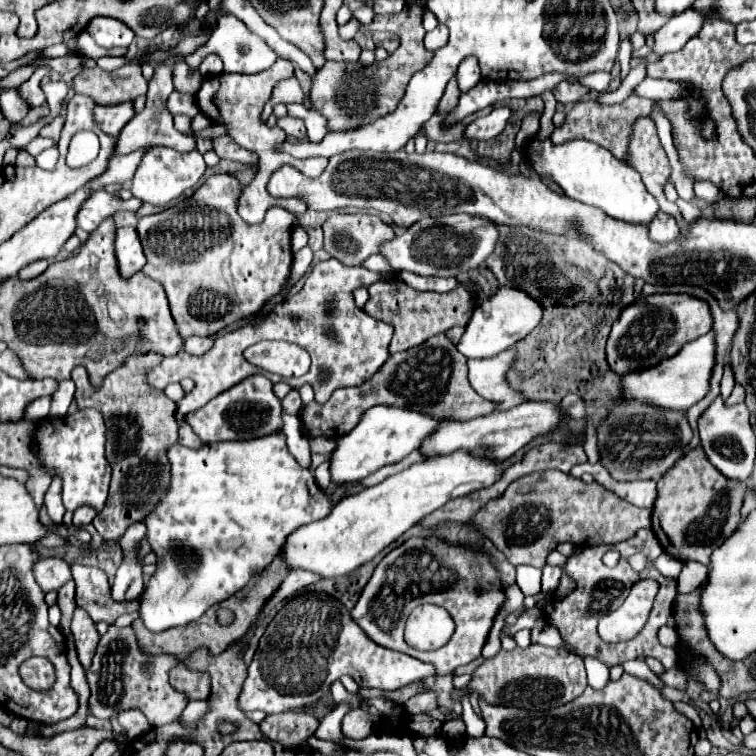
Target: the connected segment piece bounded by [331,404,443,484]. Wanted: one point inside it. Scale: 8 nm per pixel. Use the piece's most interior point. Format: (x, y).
(386, 434)

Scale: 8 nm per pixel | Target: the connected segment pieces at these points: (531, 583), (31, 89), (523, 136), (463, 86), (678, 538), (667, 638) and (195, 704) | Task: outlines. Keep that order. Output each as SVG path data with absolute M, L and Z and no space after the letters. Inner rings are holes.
M517 566L517 584L525 596L535 596L541 592L541 570L531 566Z
M40 68L18 88L20 97L29 106L36 107L46 102L46 97L41 89L40 83L43 76L48 73L50 73L49 68Z
M529 114L521 124L521 130L519 130L517 138L515 138L515 144L521 148L523 142L527 142L527 138L531 138L531 134L535 134L537 130L539 130L539 116L537 114Z
M465 58L457 70L457 86L461 92L469 92L481 80L479 64L475 58Z
M703 448L689 450L659 482L657 500L653 506L653 532L663 548L677 560L697 560L711 564L711 552L721 546L739 526L739 510L743 504L745 482L731 482L719 474L707 460Z
M663 626L663 628L659 630L659 642L661 642L663 646L673 648L673 646L677 644L677 634L675 634L675 628L671 628L671 626Z
M191 700L189 704L187 704L187 708L183 710L183 714L181 714L181 718L183 718L183 724L187 726L187 728L195 728L195 718L199 718L199 716L203 716L207 712L207 700Z

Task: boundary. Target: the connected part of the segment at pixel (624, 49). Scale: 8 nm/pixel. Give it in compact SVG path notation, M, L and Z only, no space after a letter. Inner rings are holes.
M629 35L620 43L619 51L617 59L620 62L621 72L620 78L621 82L624 81L625 77L628 75L630 71L630 61L631 61L631 54L632 54L632 46L629 41Z

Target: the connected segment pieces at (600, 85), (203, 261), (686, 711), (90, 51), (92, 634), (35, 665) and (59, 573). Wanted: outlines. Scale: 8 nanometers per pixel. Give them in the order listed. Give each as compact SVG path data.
M591 72L579 80L581 84L593 88L595 92L607 92L611 88L611 74L609 72Z
M215 174L209 176L191 198L177 202L159 214L145 216L137 224L137 234L147 258L141 272L163 284L181 338L211 336L225 326L255 314L269 302L269 298L277 296L291 278L291 228L295 216L283 208L269 208L261 224L247 224L237 214L237 200L241 192L243 186L237 178L229 174Z
M674 702L673 705L675 706L677 711L687 716L687 718L689 718L693 722L696 728L702 725L702 721L699 717L699 714L692 705L683 702Z
M86 30L78 35L77 47L87 58L93 58L93 60L101 56L125 56L127 54L127 48L101 48Z
M83 608L74 610L71 632L73 632L75 644L77 644L79 662L83 668L89 668L93 654L95 654L95 648L97 648L97 642L99 642L99 632Z
M41 656L25 660L19 666L19 674L21 674L23 682L29 688L39 690L39 692L49 690L53 686L53 682L55 682L55 668L53 668L53 664L47 658L41 658Z
M43 558L35 564L35 580L43 592L59 590L71 580L71 564L61 558Z

